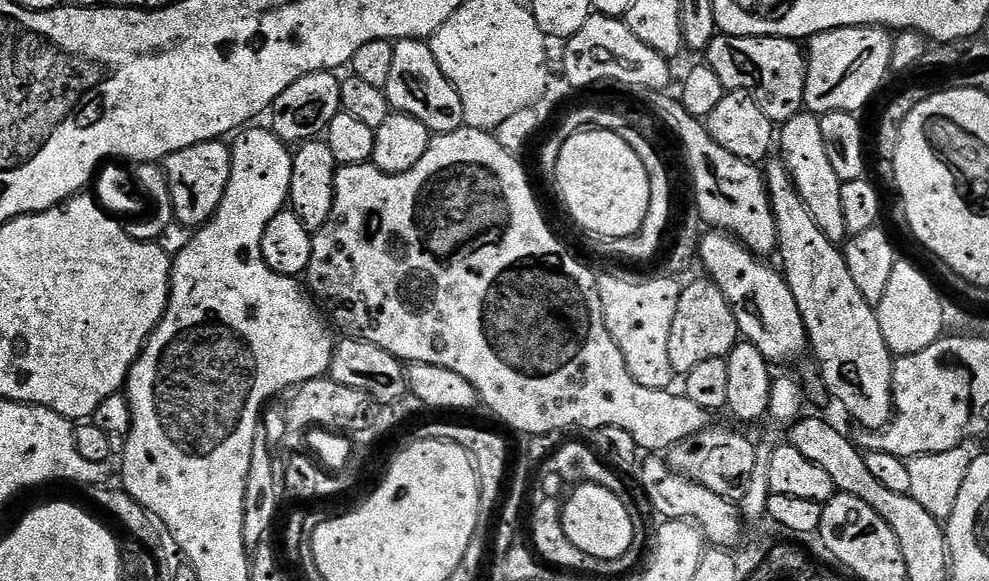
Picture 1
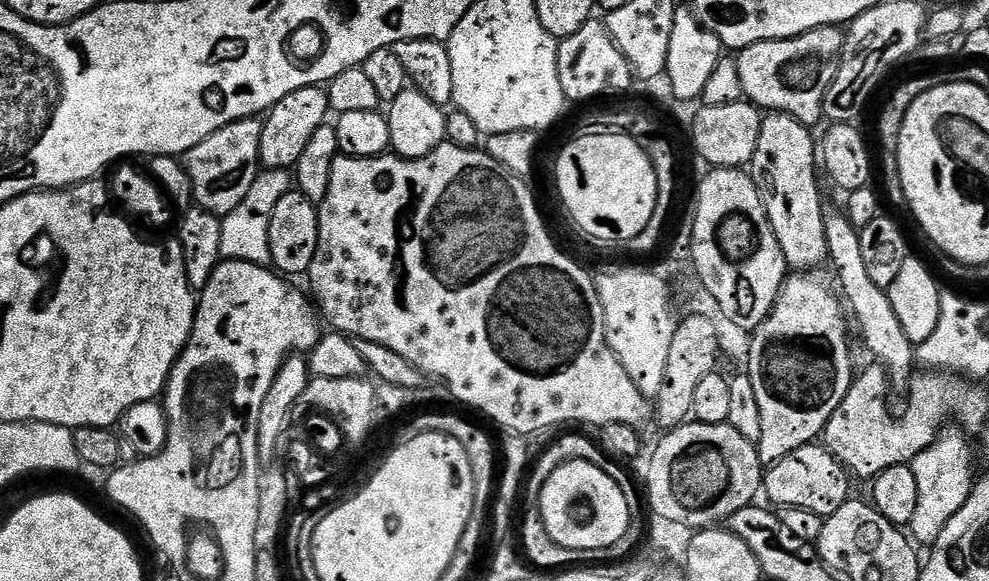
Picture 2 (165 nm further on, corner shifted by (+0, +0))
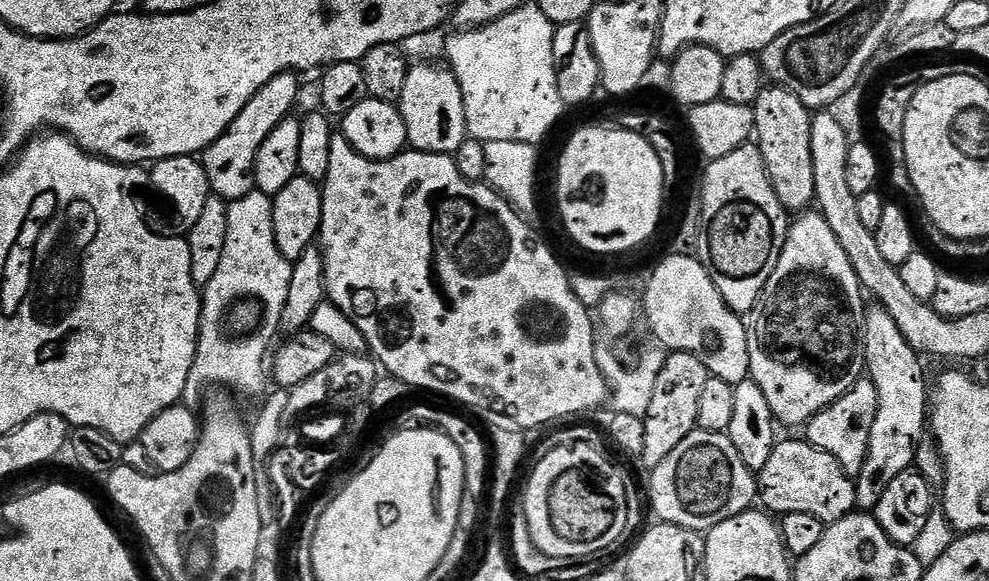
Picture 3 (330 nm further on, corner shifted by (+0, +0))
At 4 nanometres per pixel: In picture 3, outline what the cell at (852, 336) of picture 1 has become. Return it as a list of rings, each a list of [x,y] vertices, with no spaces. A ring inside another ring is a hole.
[[[765,86],[752,108],[756,131],[755,143],[760,149],[770,182],[778,194],[778,202],[792,214],[800,214],[813,207],[814,158],[810,150],[810,130],[813,113],[790,90],[779,86]]]

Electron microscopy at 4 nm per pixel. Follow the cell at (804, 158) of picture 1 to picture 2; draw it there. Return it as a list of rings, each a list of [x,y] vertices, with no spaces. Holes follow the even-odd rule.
[[[829,211],[824,217],[824,225],[826,226],[828,260],[830,265],[832,264],[833,270],[836,271],[837,278],[840,279],[841,289],[839,288],[839,291],[854,317],[855,327],[856,324],[860,327],[861,338],[864,339],[865,346],[872,351],[871,359],[888,371],[889,385],[895,391],[897,388],[900,394],[907,393],[908,381],[912,379],[914,369],[918,364],[916,348],[910,342],[910,338],[906,338],[906,330],[902,330],[902,322],[898,322],[898,317],[894,315],[894,306],[890,306],[887,291],[874,286],[874,281],[866,270],[862,258],[860,233],[849,222],[843,211]],[[854,315],[856,315],[856,320]]]

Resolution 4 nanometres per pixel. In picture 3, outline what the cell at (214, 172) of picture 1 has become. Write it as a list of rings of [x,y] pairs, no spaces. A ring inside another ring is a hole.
[[[283,72],[270,78],[270,82],[266,82],[266,86],[262,86],[262,90],[258,90],[258,94],[254,94],[246,106],[242,106],[242,114],[238,114],[227,130],[209,148],[204,149],[202,163],[211,195],[231,202],[254,191],[254,162],[258,158],[258,150],[262,150],[262,142],[270,138],[270,130],[293,115],[292,107],[300,96],[300,80],[301,77],[295,72]]]

